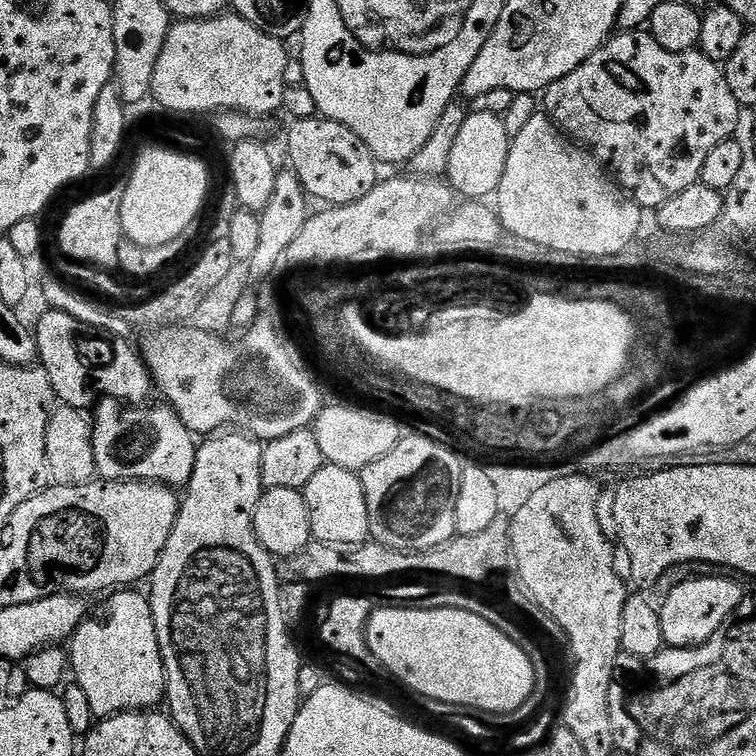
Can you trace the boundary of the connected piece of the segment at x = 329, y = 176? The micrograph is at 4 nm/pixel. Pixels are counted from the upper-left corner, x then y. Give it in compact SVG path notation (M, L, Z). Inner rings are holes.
M325 118L315 119L296 120L288 128L288 156L292 159L291 171L295 172L297 178L302 182L304 191L313 201L325 200L323 203L328 206L358 202L358 198L370 194L370 190L378 182L376 157L358 138L358 134L354 134L346 126Z

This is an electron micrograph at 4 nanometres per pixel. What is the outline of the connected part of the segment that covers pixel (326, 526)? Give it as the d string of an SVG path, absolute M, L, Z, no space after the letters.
M325 463L324 466L314 474L314 478L302 489L306 510L310 514L310 526L312 527L313 541L321 544L363 544L369 539L370 518L368 517L368 499L364 493L365 481L360 480L355 471L343 468L337 464Z

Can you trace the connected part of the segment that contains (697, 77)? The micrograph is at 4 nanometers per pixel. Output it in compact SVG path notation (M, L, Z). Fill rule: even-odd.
M644 30L613 35L590 59L582 62L582 66L578 66L578 70L566 74L566 78L558 78L558 82L554 82L549 86L543 96L543 111L551 117L556 127L565 136L575 141L577 145L587 149L603 165L609 177L618 185L620 191L628 193L635 204L639 204L641 209L644 210L661 208L666 202L670 202L670 198L674 198L674 194L682 194L682 190L686 190L686 186L694 186L698 183L702 165L706 163L710 150L714 150L714 146L718 146L718 142L726 142L735 137L738 114L741 109L740 103L734 98L734 94L730 94L730 86L726 82L721 65L714 63L710 58L706 58L704 53L699 50L690 52L662 50L662 46L658 46L656 39Z

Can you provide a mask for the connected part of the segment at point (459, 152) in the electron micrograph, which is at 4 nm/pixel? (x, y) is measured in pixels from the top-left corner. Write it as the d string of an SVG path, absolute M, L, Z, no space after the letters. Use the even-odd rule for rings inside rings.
M476 110L476 113L474 113L473 111L471 114L468 114L465 118L465 125L462 126L462 130L459 131L458 138L456 138L454 141L454 148L450 153L449 166L446 173L447 183L450 185L453 193L455 193L457 197L465 196L463 199L468 202L483 201L485 199L483 196L491 197L493 193L495 193L497 186L502 182L502 174L506 170L506 158L508 157L509 143L510 137L508 137L508 135L506 134L506 126L504 125L503 119L501 119L499 115L496 115L494 113L488 113L483 110Z

